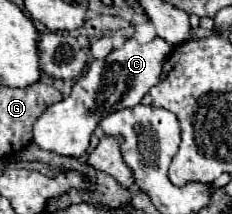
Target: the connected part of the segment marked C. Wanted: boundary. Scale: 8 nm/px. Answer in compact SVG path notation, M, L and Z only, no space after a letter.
M129 38L123 48L113 50L103 60L93 60L87 72L75 82L71 94L49 106L33 124L33 142L41 150L49 150L69 158L81 158L89 150L89 138L99 122L117 110L137 106L141 98L161 78L165 58L169 58L171 46L163 38L153 38L149 44L139 44Z

